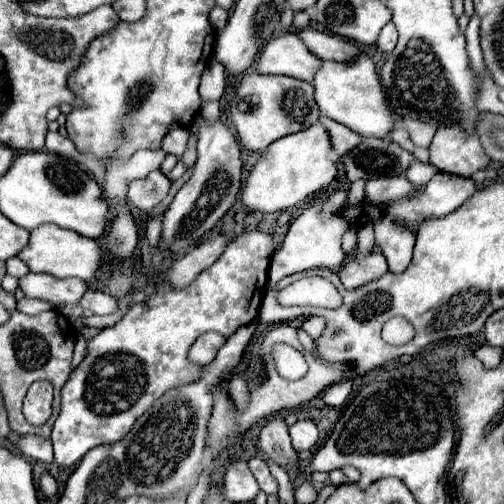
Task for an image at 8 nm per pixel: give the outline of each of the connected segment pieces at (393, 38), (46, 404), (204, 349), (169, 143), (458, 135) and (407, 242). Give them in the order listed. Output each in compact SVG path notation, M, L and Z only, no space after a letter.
M389 22L389 24L381 30L379 40L377 40L377 46L379 46L379 50L383 50L383 52L391 52L391 50L395 48L395 44L397 44L397 28L395 28L393 22Z
M47 382L31 384L25 402L23 414L31 424L43 424L51 416L51 402L53 402L53 388Z
M205 332L203 336L199 336L197 340L195 340L195 344L191 346L191 352L189 352L189 356L191 356L191 360L195 360L197 364L209 364L213 358L215 358L215 354L217 354L217 350L223 346L227 342L227 338L225 336L221 336L219 332Z
M175 126L171 128L163 142L161 142L161 148L167 152L167 154L175 154L175 156L183 156L185 148L187 148L187 140L189 140L189 130L187 128L181 128L181 126Z
M441 124L431 146L431 164L441 172L471 178L477 170L485 170L491 158L481 148L479 136L467 132L461 124Z
M383 216L375 222L375 244L381 248L389 262L389 272L403 272L411 262L415 234L413 228Z

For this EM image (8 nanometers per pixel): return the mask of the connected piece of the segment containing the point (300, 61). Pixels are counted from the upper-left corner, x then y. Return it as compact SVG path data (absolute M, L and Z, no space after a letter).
M283 32L277 38L271 38L267 42L267 48L263 48L259 54L257 72L313 82L315 72L321 68L321 64L323 60L309 52L297 32Z

